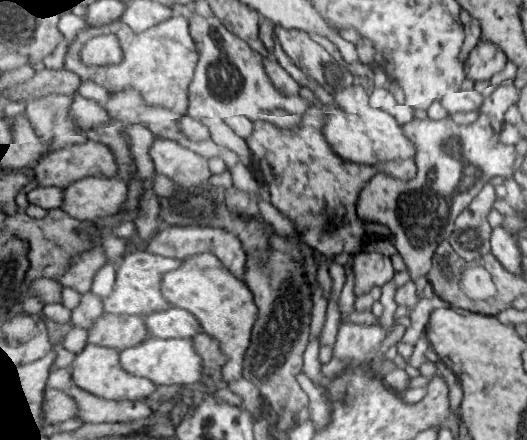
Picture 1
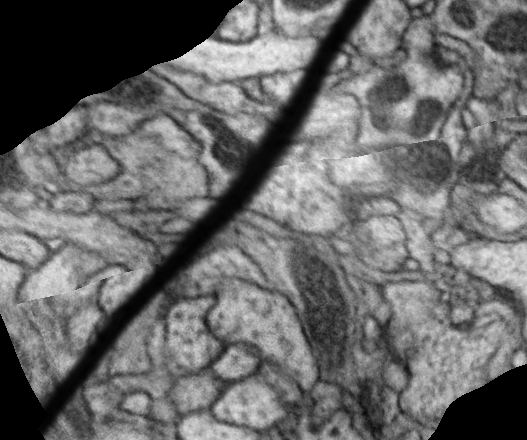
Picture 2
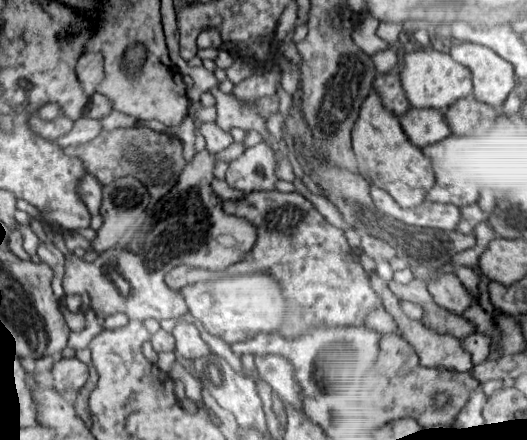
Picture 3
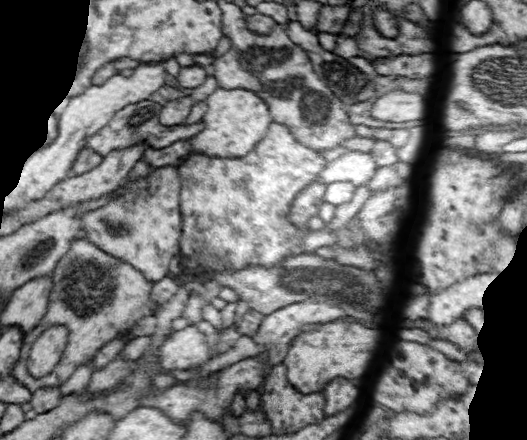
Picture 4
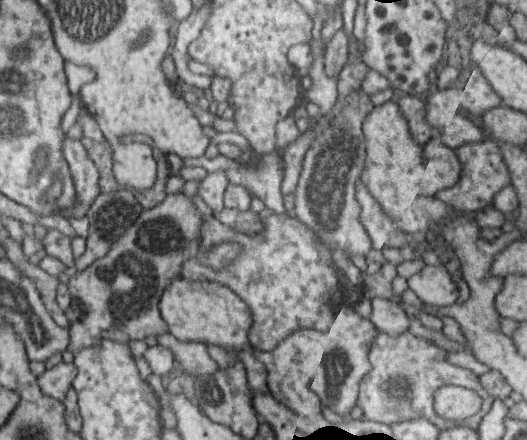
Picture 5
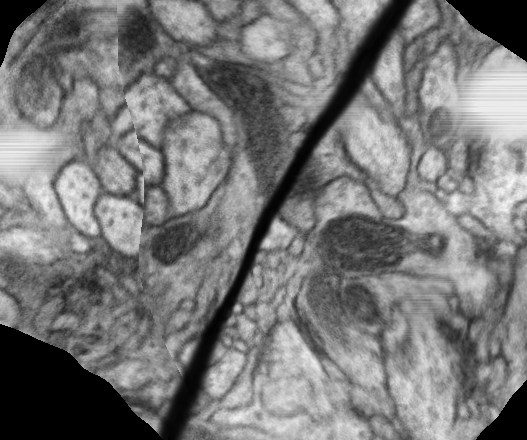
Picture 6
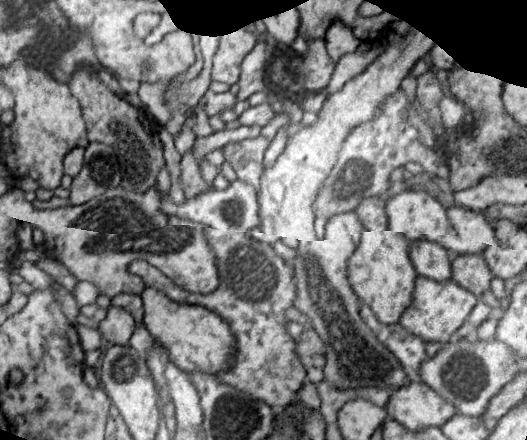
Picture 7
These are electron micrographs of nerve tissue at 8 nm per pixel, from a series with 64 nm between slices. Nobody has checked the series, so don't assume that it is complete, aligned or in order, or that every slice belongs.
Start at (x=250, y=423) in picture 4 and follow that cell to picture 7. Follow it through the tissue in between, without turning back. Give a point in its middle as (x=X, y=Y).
(x=481, y=312)

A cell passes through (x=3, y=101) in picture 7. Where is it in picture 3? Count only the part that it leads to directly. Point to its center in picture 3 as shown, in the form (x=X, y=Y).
(x=6, y=203)

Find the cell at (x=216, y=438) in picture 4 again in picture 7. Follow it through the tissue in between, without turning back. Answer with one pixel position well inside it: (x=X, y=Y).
(x=414, y=407)

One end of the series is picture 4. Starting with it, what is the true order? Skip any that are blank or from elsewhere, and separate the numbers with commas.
4, 5, 2, 1, 3, 6, 7

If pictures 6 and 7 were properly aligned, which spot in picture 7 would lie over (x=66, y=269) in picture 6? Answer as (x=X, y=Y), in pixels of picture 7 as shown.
(x=481, y=167)

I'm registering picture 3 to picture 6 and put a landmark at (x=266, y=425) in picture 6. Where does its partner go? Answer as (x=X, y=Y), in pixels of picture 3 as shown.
(x=132, y=24)

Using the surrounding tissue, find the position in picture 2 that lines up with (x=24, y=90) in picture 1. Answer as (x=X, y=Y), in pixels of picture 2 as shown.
(x=53, y=223)

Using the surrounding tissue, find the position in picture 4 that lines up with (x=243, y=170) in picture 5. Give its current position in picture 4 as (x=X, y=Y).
(x=377, y=206)

